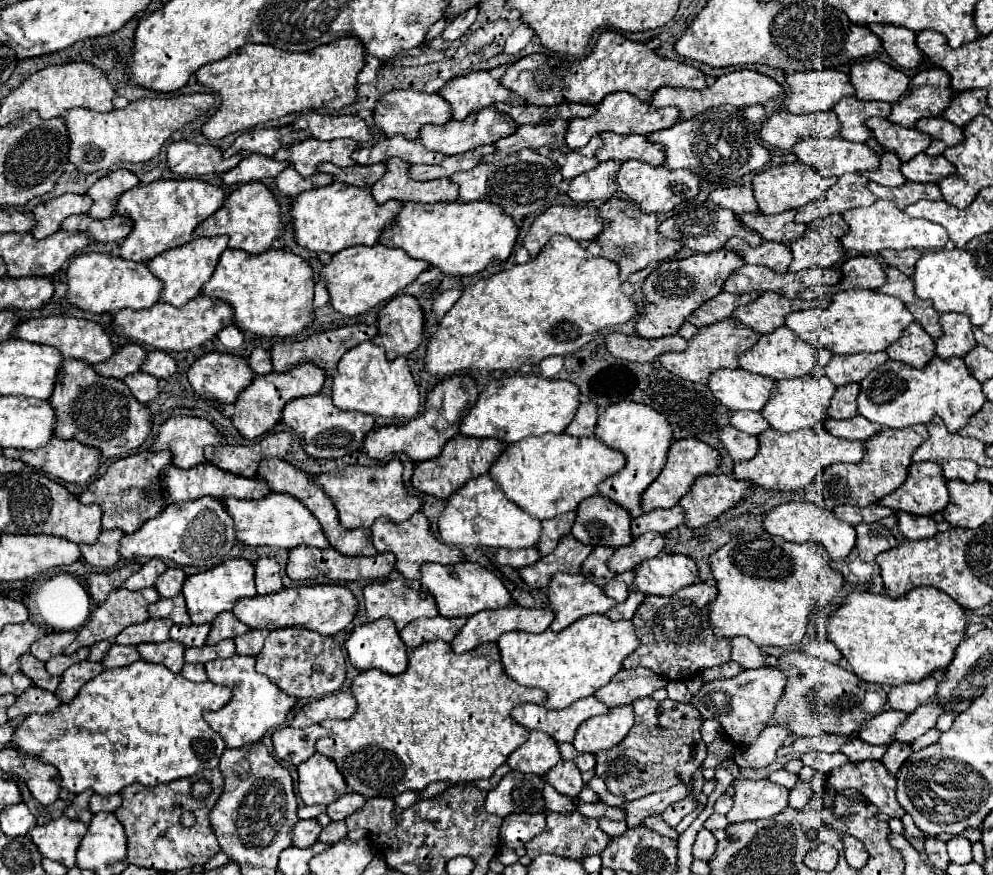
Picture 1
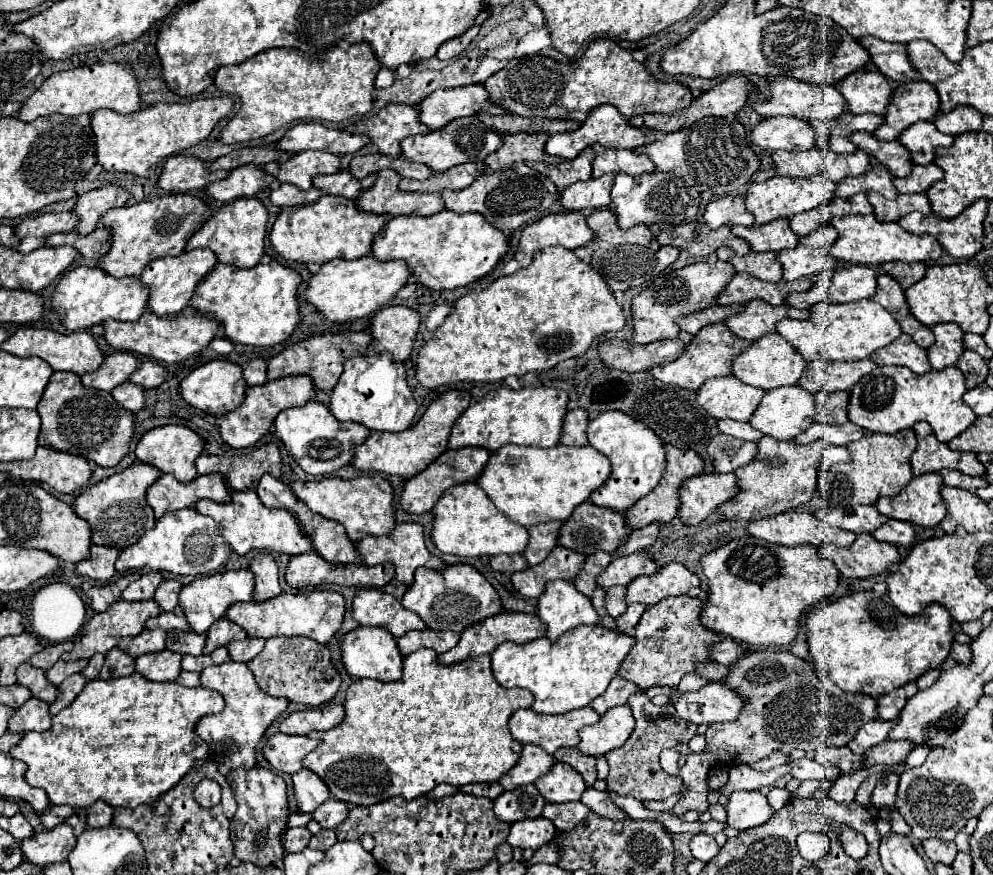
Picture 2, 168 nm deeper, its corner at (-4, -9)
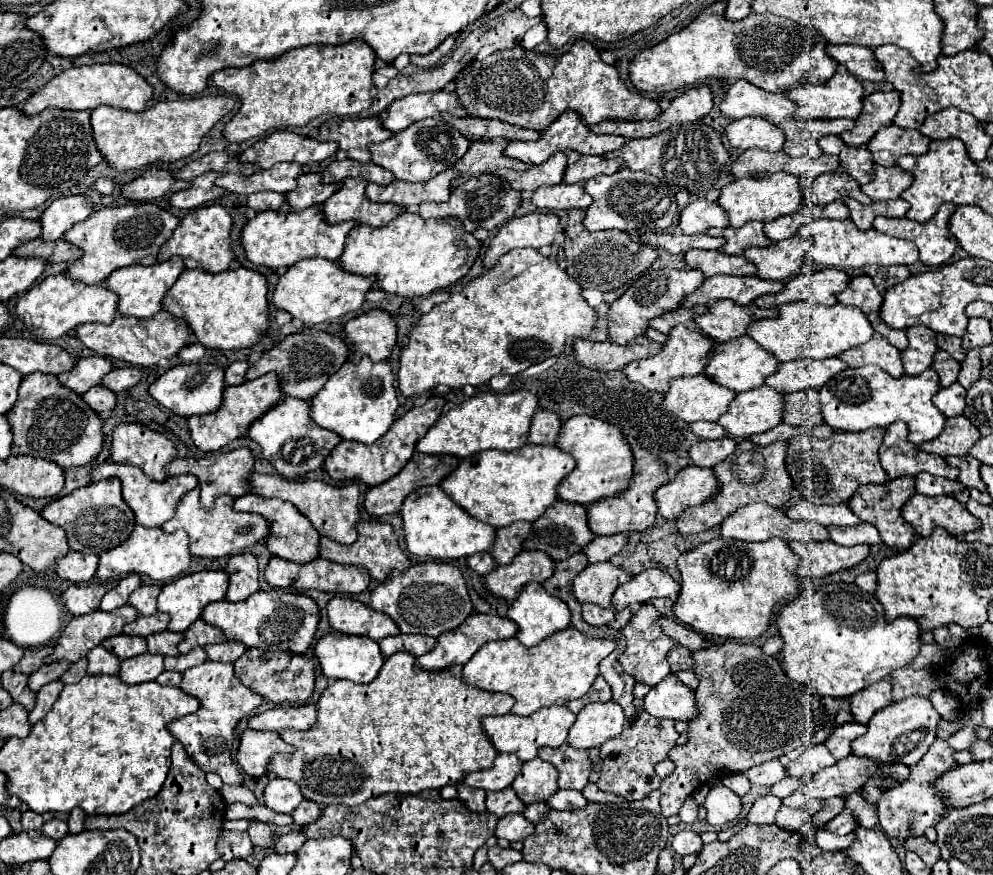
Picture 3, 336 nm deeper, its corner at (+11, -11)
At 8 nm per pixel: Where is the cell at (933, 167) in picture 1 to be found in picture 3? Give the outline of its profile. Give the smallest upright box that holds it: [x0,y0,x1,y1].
[860,165,912,201]

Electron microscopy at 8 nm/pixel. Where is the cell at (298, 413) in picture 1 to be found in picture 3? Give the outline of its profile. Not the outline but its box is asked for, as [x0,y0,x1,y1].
[248,397,342,479]

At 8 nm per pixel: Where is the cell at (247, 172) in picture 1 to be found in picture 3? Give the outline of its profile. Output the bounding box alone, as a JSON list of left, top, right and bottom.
[168,173,224,209]

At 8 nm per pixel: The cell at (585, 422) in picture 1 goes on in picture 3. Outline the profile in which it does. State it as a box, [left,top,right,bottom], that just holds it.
[528,411,562,445]

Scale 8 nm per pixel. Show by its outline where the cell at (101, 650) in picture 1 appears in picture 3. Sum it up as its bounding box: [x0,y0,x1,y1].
[60,659,86,685]

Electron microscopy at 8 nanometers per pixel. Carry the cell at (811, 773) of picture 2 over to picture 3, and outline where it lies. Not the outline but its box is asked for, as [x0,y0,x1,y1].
[744,759,786,787]

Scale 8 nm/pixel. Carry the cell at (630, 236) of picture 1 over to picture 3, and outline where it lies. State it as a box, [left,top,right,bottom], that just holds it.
[564,209,658,291]

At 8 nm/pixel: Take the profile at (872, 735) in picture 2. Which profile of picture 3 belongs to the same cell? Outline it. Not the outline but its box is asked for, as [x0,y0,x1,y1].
[826,723,866,759]

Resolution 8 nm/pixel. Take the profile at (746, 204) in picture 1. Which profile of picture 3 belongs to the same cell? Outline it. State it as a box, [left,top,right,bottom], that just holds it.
[678,199,728,235]

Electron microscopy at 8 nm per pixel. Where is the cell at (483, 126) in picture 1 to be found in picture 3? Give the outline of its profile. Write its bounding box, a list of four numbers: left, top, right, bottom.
[368,119,468,181]

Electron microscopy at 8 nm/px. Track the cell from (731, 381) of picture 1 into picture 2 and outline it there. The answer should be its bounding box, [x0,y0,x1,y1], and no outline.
[697,377,765,421]

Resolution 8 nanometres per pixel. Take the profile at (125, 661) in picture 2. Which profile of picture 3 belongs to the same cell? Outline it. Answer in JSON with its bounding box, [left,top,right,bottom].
[88,645,120,675]

